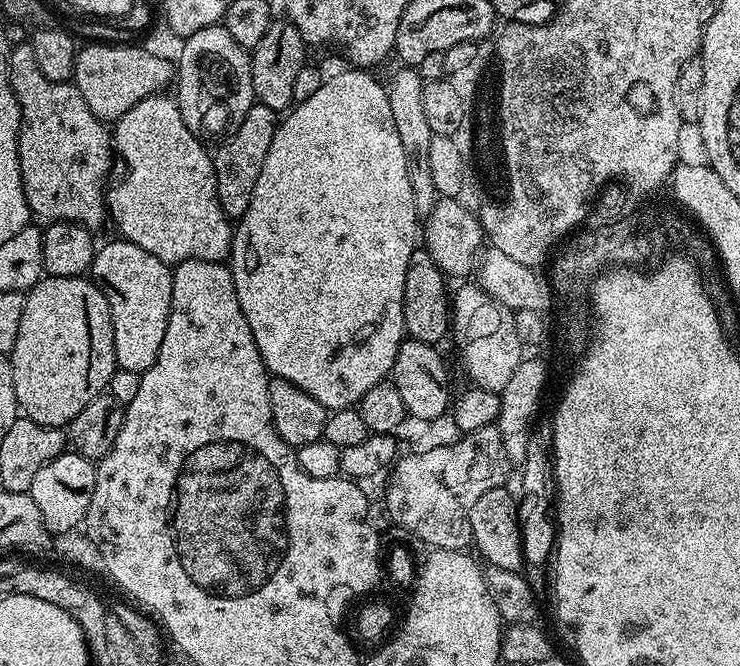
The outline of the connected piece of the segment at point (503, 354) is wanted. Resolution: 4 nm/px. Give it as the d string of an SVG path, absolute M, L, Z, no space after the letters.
M464 282L461 284L464 285L457 292L455 289L450 300L450 328L454 336L456 332L456 344L460 347L460 358L468 370L469 378L472 379L469 381L475 387L485 388L491 392L501 392L506 386L506 382L510 382L514 370L518 370L522 359L522 345L518 338L518 330L514 330L513 311L490 294L486 294L486 290L481 288L479 283Z

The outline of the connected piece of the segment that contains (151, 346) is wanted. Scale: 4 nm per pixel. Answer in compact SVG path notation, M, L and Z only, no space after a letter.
M123 238L115 239L97 247L90 276L110 306L116 367L141 373L154 366L162 338L166 338L172 297L172 268L154 258L154 254L142 250L142 246Z

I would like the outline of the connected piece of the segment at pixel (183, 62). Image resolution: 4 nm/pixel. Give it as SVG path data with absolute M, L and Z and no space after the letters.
M211 24L194 34L190 34L181 44L184 45L180 48L180 64L178 60L178 71L174 76L174 89L176 88L176 92L174 91L174 99L176 105L180 108L180 113L186 122L186 126L194 135L201 138L209 138L208 136L216 136L215 138L223 137L225 134L231 132L236 125L240 124L242 118L246 118L246 114L252 109L254 103L252 94L252 58L249 49L238 46L238 42L234 42L234 38L230 38L228 31L220 24Z

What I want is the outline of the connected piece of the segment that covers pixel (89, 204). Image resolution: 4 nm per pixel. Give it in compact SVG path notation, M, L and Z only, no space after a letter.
M13 43L8 53L8 81L16 95L16 101L20 107L20 133L18 134L18 162L20 163L20 173L22 174L22 186L26 194L26 202L28 203L29 213L33 217L41 216L44 222L53 220L69 220L75 224L83 224L89 230L96 230L103 220L106 220L106 189L109 187L110 179L108 175L112 172L112 160L114 161L114 136L111 131L106 129L105 121L99 120L94 114L94 110L90 110L90 106L86 106L86 98L82 98L82 94L76 89L75 83L69 82L50 82L50 78L46 78L46 74L42 74L42 70L38 70L38 61L34 58L34 50L31 43L24 44Z

